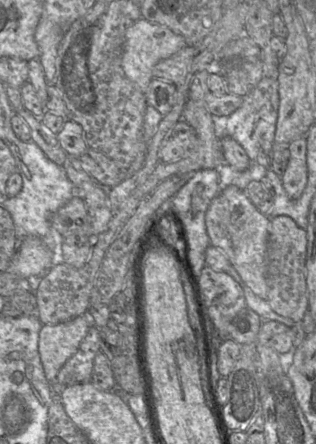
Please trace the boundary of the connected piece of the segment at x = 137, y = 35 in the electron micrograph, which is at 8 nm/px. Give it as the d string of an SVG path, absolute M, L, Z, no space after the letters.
M141 18L126 28L121 60L122 69L126 77L146 94L148 86L153 79L154 66L159 61L169 58L186 46L186 40L170 28Z

